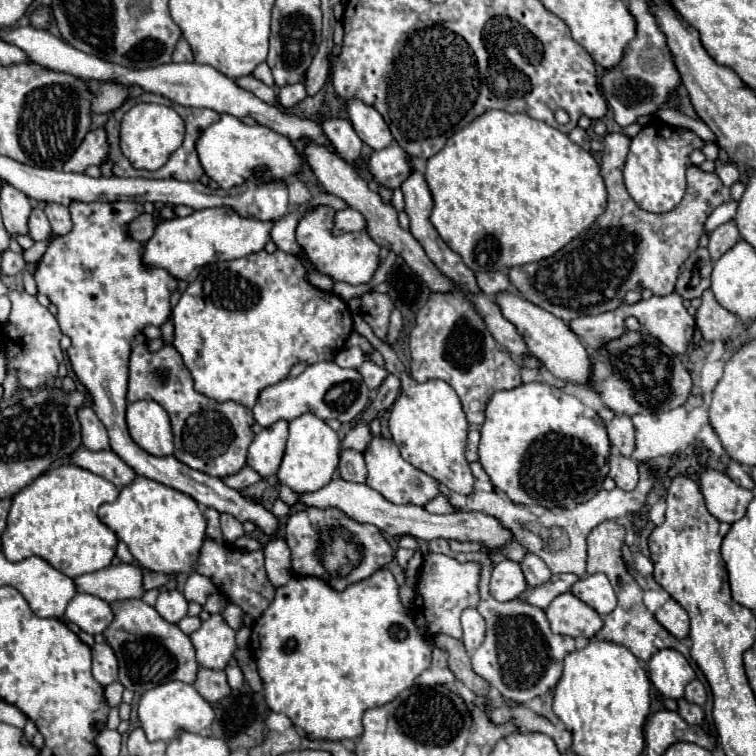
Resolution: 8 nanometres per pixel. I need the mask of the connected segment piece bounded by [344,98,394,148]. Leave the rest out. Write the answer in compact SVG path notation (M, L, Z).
M350 98L344 102L346 114L352 122L352 128L356 134L366 142L370 148L386 148L394 140L390 134L388 124L380 116L380 112L368 104L364 104L358 98Z

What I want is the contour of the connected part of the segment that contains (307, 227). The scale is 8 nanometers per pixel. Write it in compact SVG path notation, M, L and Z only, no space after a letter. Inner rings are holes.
M316 206L316 208L308 210L298 220L298 226L296 226L298 244L302 246L310 264L318 272L330 276L332 280L346 282L346 284L352 284L352 286L370 282L374 278L376 268L380 266L380 246L370 238L370 234L366 230L334 236L332 234L334 216L336 216L336 210L330 208L330 206Z

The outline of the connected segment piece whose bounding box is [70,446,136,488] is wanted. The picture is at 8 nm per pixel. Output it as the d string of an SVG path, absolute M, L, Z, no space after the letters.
M80 446L78 450L74 450L70 454L70 464L90 470L94 474L100 474L102 478L110 480L116 488L124 488L126 484L130 484L136 478L134 470L126 462L122 462L112 450L92 452L92 450Z

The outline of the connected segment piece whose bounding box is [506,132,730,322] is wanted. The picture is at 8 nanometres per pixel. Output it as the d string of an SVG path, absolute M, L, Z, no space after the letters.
M622 132L606 134L600 174L608 192L608 206L596 222L568 242L554 256L534 264L508 268L510 284L532 304L548 310L564 322L614 310L614 300L622 302L628 290L652 290L654 296L674 292L678 270L698 248L704 222L710 212L730 200L730 190L714 172L704 172L694 164L686 170L686 194L668 214L652 214L634 204L622 180L622 168L630 150L630 138Z

